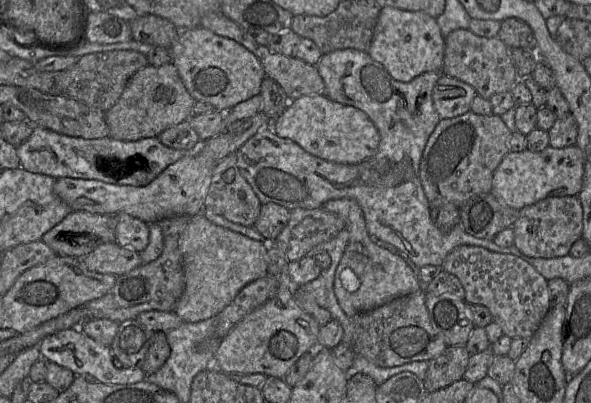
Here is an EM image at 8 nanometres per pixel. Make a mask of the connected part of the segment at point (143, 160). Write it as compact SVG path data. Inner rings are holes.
M34 126L30 137L19 145L17 154L20 167L26 171L57 178L100 180L118 186L144 187L151 183L169 165L180 160L187 152L167 147L158 137L136 141L122 141L110 136L84 139L59 134L41 126ZM128 155L134 155L134 165L127 166Z

